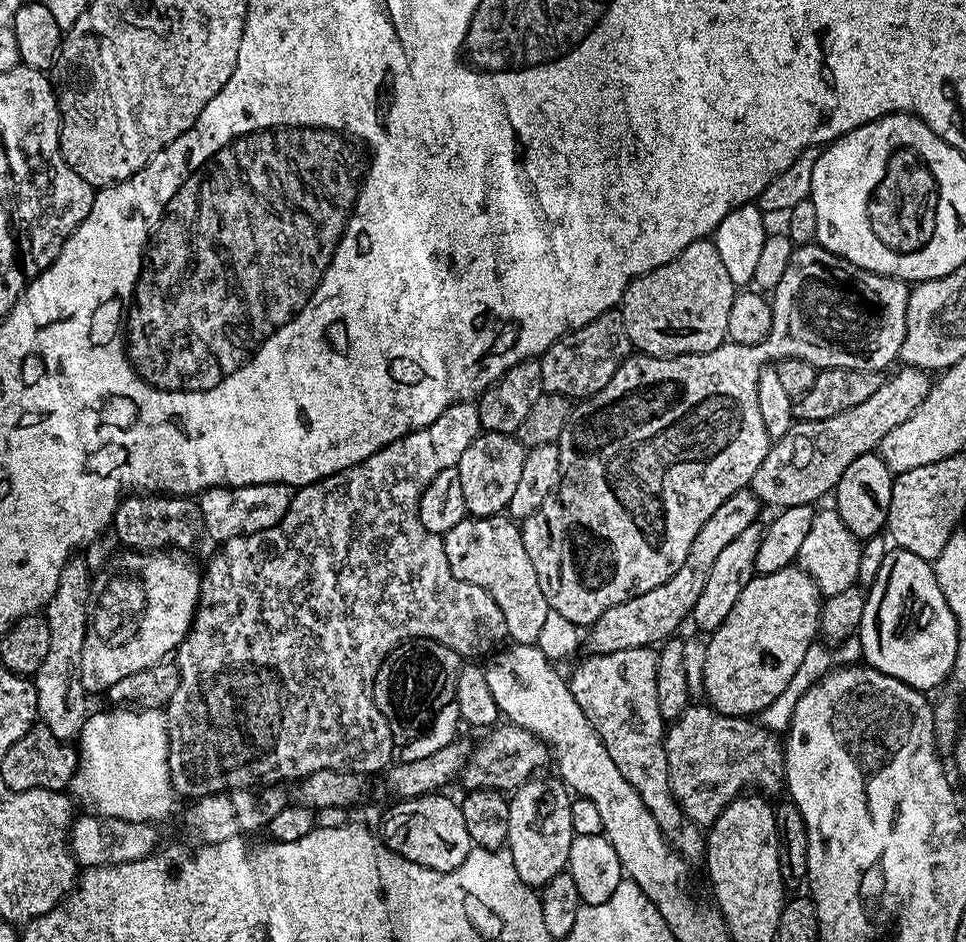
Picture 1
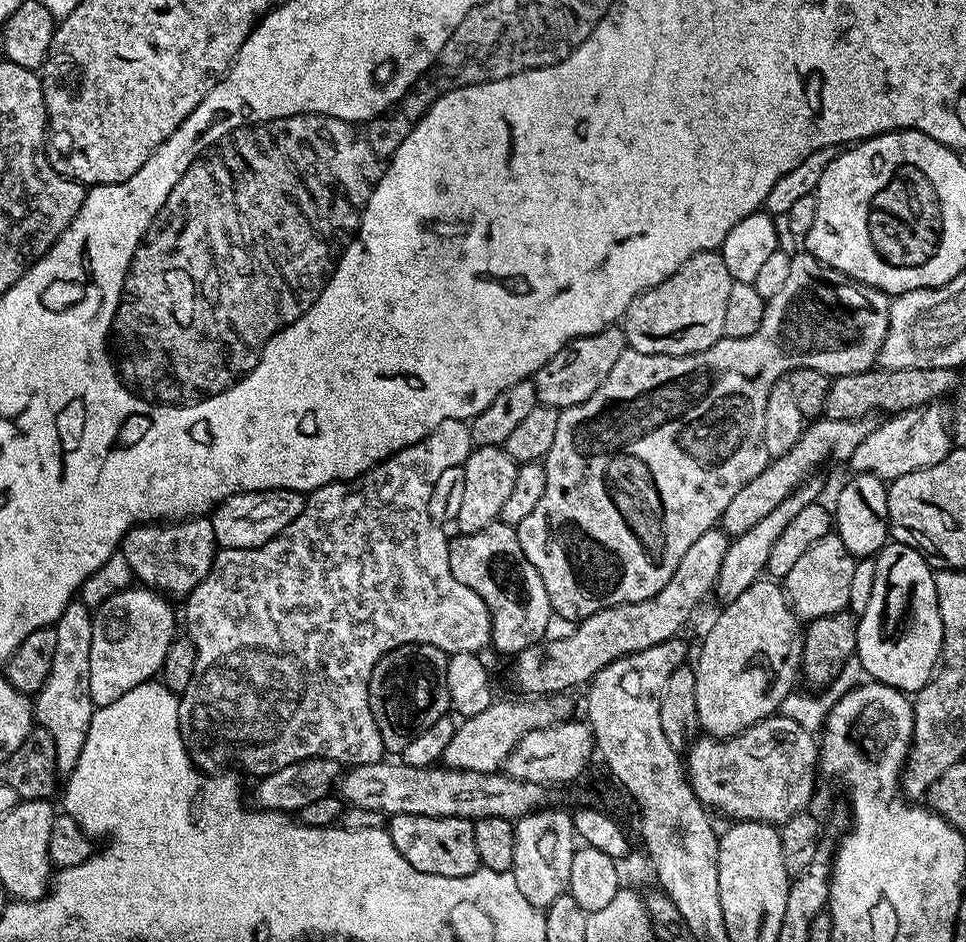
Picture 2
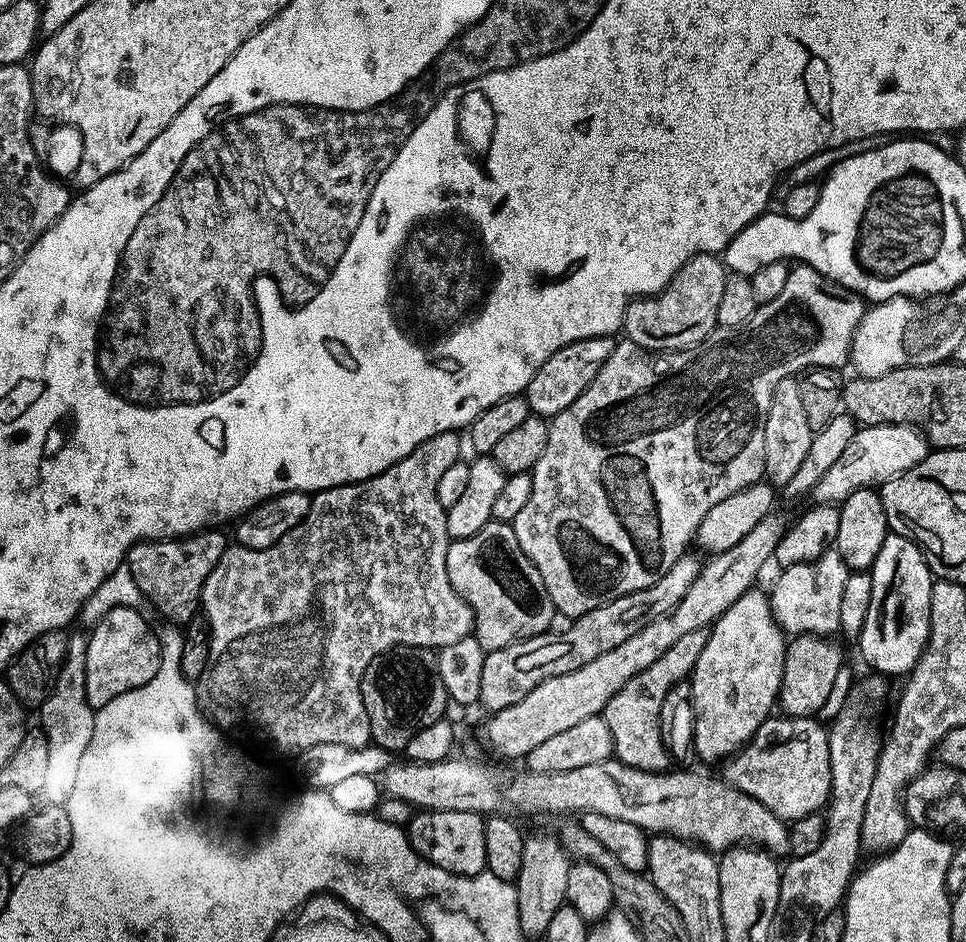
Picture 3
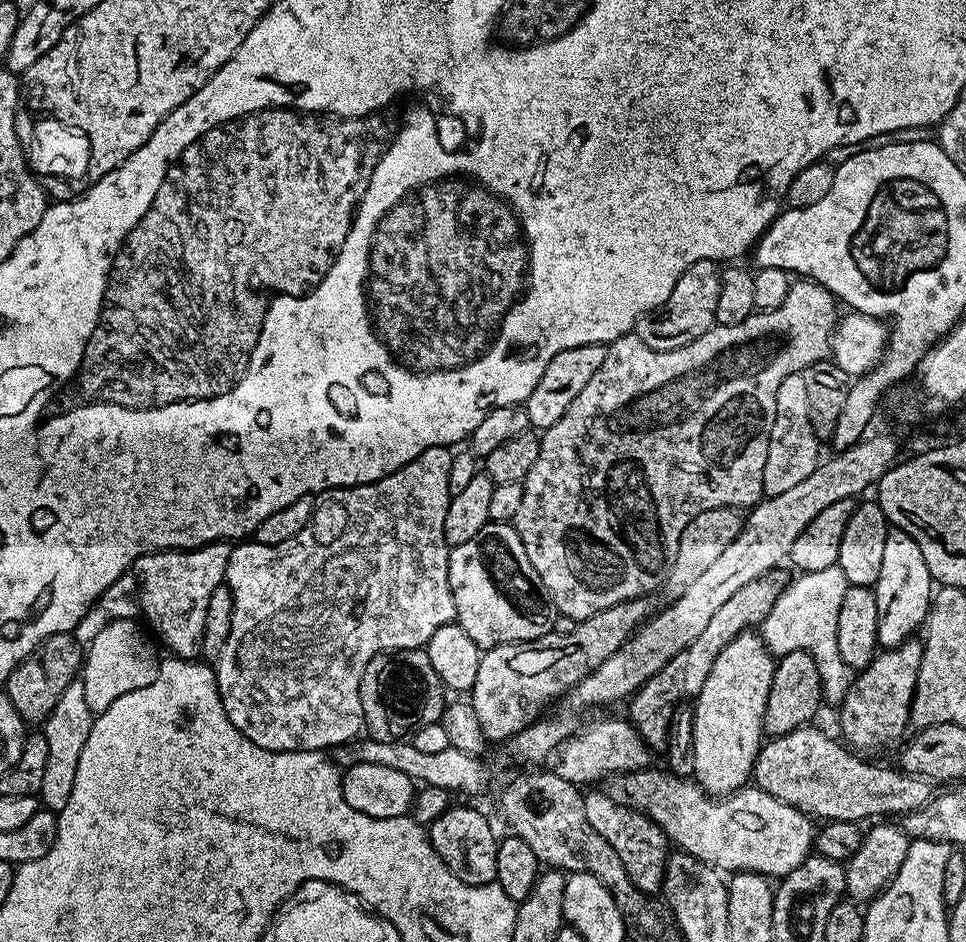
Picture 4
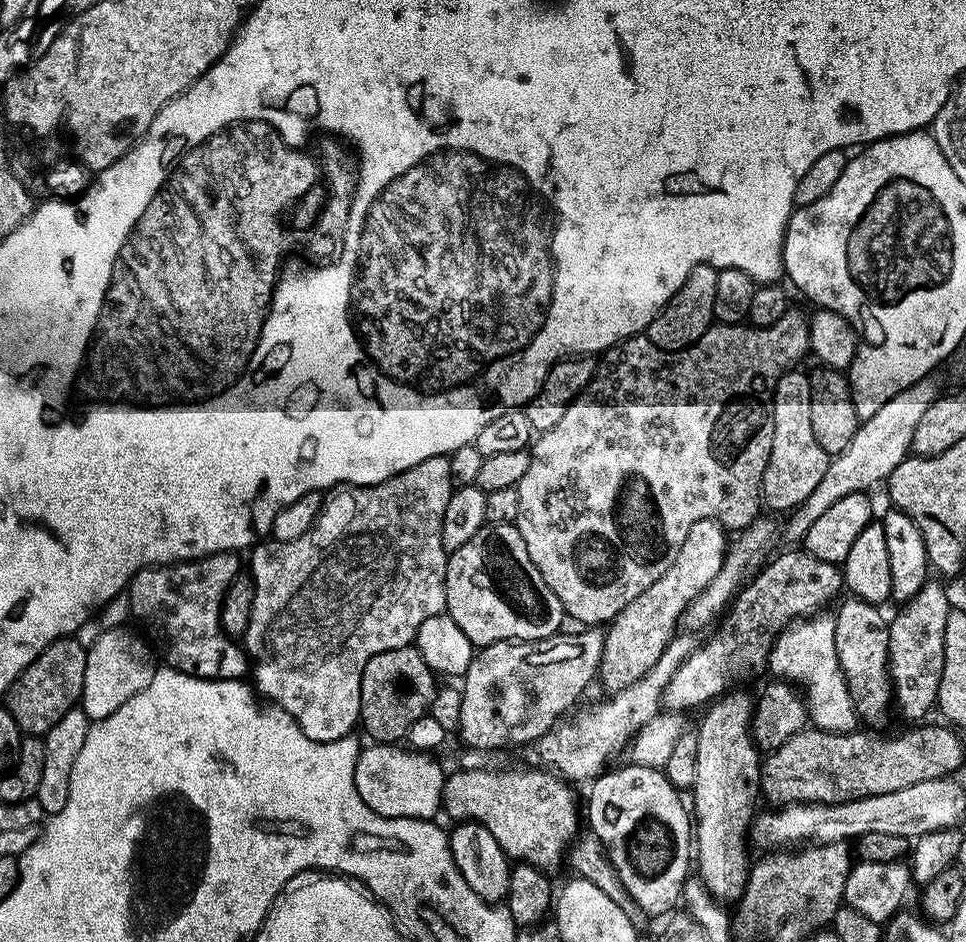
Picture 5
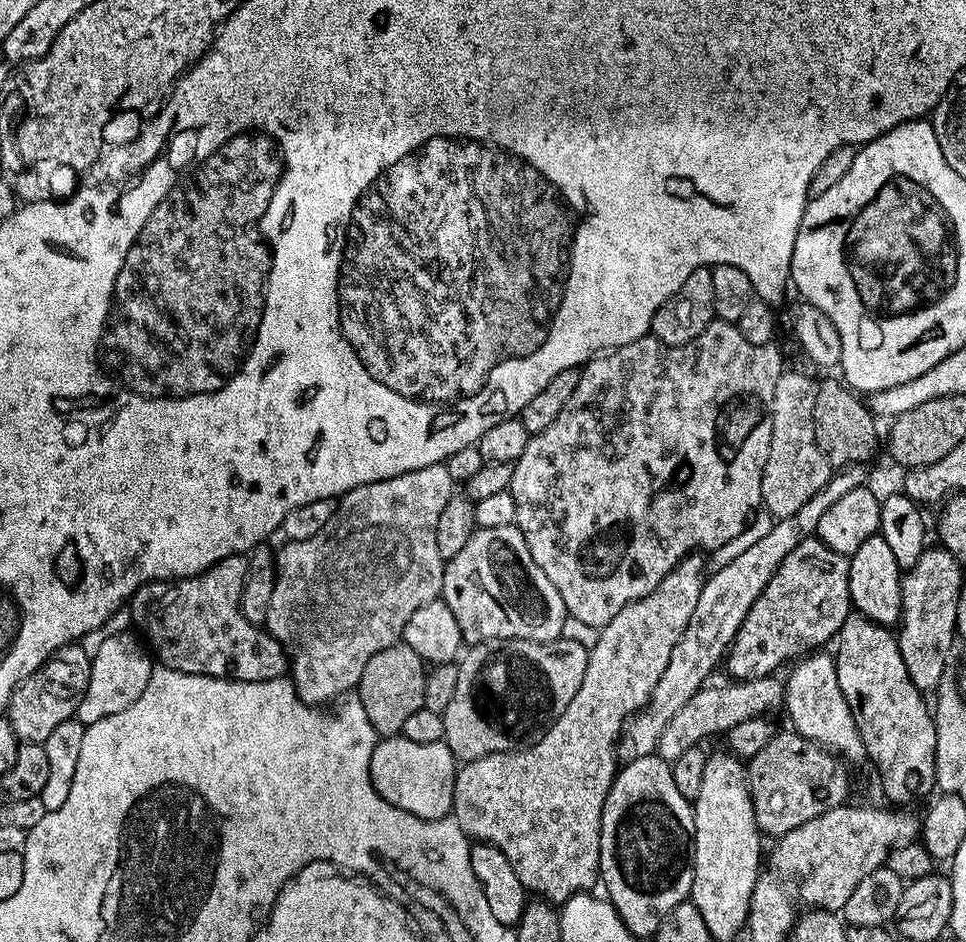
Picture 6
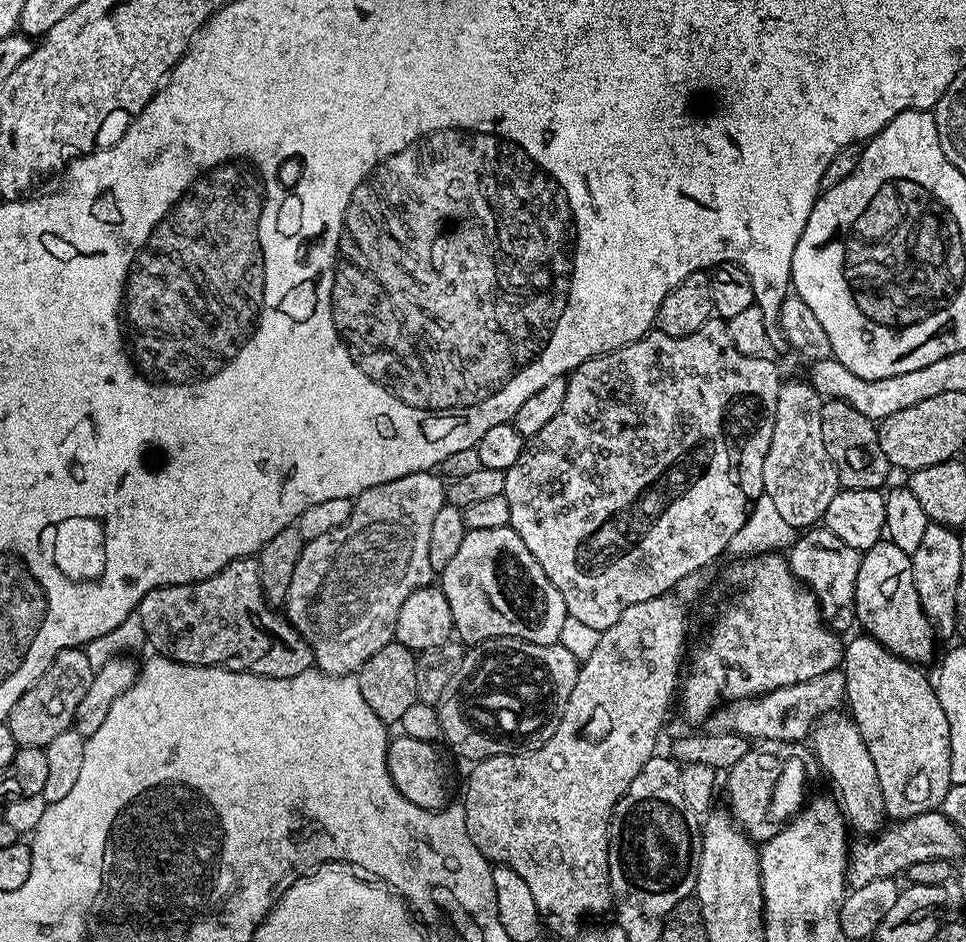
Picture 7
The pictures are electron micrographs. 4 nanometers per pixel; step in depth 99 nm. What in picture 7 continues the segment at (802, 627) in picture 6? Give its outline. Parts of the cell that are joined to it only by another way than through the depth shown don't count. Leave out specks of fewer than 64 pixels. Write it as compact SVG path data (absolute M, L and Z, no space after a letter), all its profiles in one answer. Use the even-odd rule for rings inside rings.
M813 526L797 535L790 549L792 573L818 593L827 627L837 634L844 634L848 627L856 624L856 583L861 555L857 548L846 546L838 534L823 526Z

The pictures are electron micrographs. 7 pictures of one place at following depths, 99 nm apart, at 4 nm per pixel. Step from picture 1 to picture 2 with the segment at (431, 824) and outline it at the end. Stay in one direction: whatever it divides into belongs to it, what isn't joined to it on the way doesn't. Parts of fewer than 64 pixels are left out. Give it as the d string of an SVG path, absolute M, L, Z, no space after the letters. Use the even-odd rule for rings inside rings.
M396 815L389 819L388 824L387 835L416 870L439 877L466 877L475 872L473 821L457 816Z

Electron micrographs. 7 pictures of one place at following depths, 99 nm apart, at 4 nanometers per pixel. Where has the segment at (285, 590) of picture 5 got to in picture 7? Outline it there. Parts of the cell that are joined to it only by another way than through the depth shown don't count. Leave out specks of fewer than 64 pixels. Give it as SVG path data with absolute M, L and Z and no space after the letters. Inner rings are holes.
M435 471L409 472L402 478L394 478L394 482L383 480L378 486L361 492L352 500L350 518L346 518L346 522L342 522L342 526L338 526L338 530L330 530L330 534L321 534L320 537L305 543L302 554L298 558L298 566L294 568L294 578L290 578L290 590L282 608L287 619L291 620L294 627L300 631L301 636L311 644L313 653L341 652L344 656L360 656L359 659L365 661L374 654L378 654L378 650L382 650L382 646L393 643L398 622L398 610L402 610L402 602L406 602L406 598L410 598L410 594L414 594L416 588L426 588L433 583L434 573L430 566L431 530L438 510L442 509L445 503L446 484Z

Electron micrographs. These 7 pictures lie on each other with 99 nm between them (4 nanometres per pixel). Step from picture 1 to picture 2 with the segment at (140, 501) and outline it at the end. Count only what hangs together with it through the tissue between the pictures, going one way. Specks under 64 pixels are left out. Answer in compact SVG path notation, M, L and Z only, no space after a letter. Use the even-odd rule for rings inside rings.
M207 515L171 522L136 524L124 535L118 549L119 555L124 555L129 570L140 579L137 581L143 587L180 598L187 598L198 582L206 578L217 551L214 526Z

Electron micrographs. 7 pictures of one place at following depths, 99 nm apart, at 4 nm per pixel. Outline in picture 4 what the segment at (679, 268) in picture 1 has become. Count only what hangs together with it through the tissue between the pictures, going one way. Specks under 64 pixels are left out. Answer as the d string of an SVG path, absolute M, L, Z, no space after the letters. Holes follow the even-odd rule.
M703 260L697 264L689 264L680 275L668 301L655 309L647 318L636 323L634 334L650 350L665 352L678 350L706 334L716 323L718 310L718 290L720 289L721 265L714 260Z

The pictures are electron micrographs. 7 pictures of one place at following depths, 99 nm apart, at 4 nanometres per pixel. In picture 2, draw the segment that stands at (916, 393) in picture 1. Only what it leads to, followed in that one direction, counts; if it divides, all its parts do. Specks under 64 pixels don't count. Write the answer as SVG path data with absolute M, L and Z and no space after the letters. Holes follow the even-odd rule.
M875 415L863 416L861 420L813 419L785 456L775 457L764 467L762 474L758 474L758 478L750 478L750 482L746 482L746 486L742 486L742 490L738 490L734 498L730 498L730 506L726 506L722 517L724 531L729 537L746 534L750 526L754 526L761 518L766 518L766 514L770 514L770 510L774 510L778 502L784 502L794 489L805 483L813 475L812 468L818 467L823 460L851 461L862 438L876 429L877 423Z

